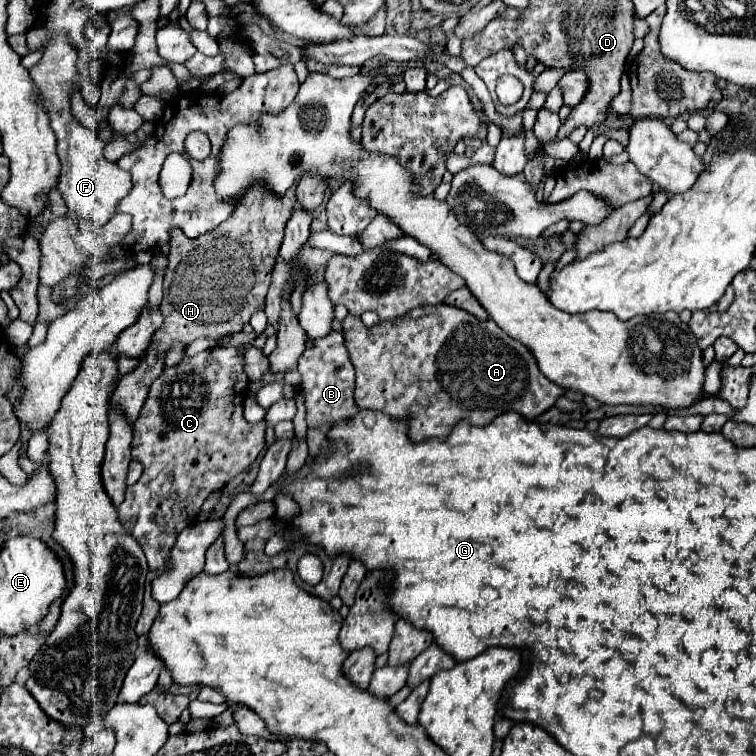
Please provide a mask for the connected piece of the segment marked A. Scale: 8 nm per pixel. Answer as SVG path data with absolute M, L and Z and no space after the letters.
M446 303L418 307L400 319L382 321L372 327L366 327L356 315L348 315L342 321L342 327L346 349L356 369L356 405L360 409L384 411L390 417L410 415L412 441L424 441L432 437L446 439L452 427L462 419L468 419L474 425L484 425L508 411L516 411L526 419L536 419L566 393L566 389L542 375L530 351L526 369L526 347L506 335L492 319L480 321Z

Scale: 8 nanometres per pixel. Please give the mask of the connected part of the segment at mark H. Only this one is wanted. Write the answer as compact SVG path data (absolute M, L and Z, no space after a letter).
M256 185L244 195L244 199L240 199L236 205L238 209L234 209L216 229L196 239L186 239L180 229L170 231L170 265L164 277L164 301L170 301L170 305L160 307L164 327L156 331L156 339L152 339L152 347L144 351L144 359L140 359L138 367L118 381L110 399L110 405L120 409L128 423L138 419L152 381L164 369L164 357L172 341L178 339L184 345L190 345L198 337L218 337L220 317L232 317L238 323L236 327L242 329L244 323L248 323L248 317L264 307L270 273L294 205L294 187L282 199L266 191L262 185Z

